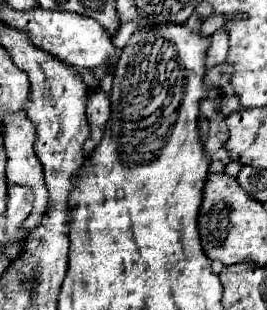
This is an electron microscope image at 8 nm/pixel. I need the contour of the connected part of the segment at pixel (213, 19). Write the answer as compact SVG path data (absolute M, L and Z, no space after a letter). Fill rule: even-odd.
M209 16L205 22L203 22L203 26L201 26L201 32L205 34L205 36L211 36L217 28L221 28L223 26L223 16Z

